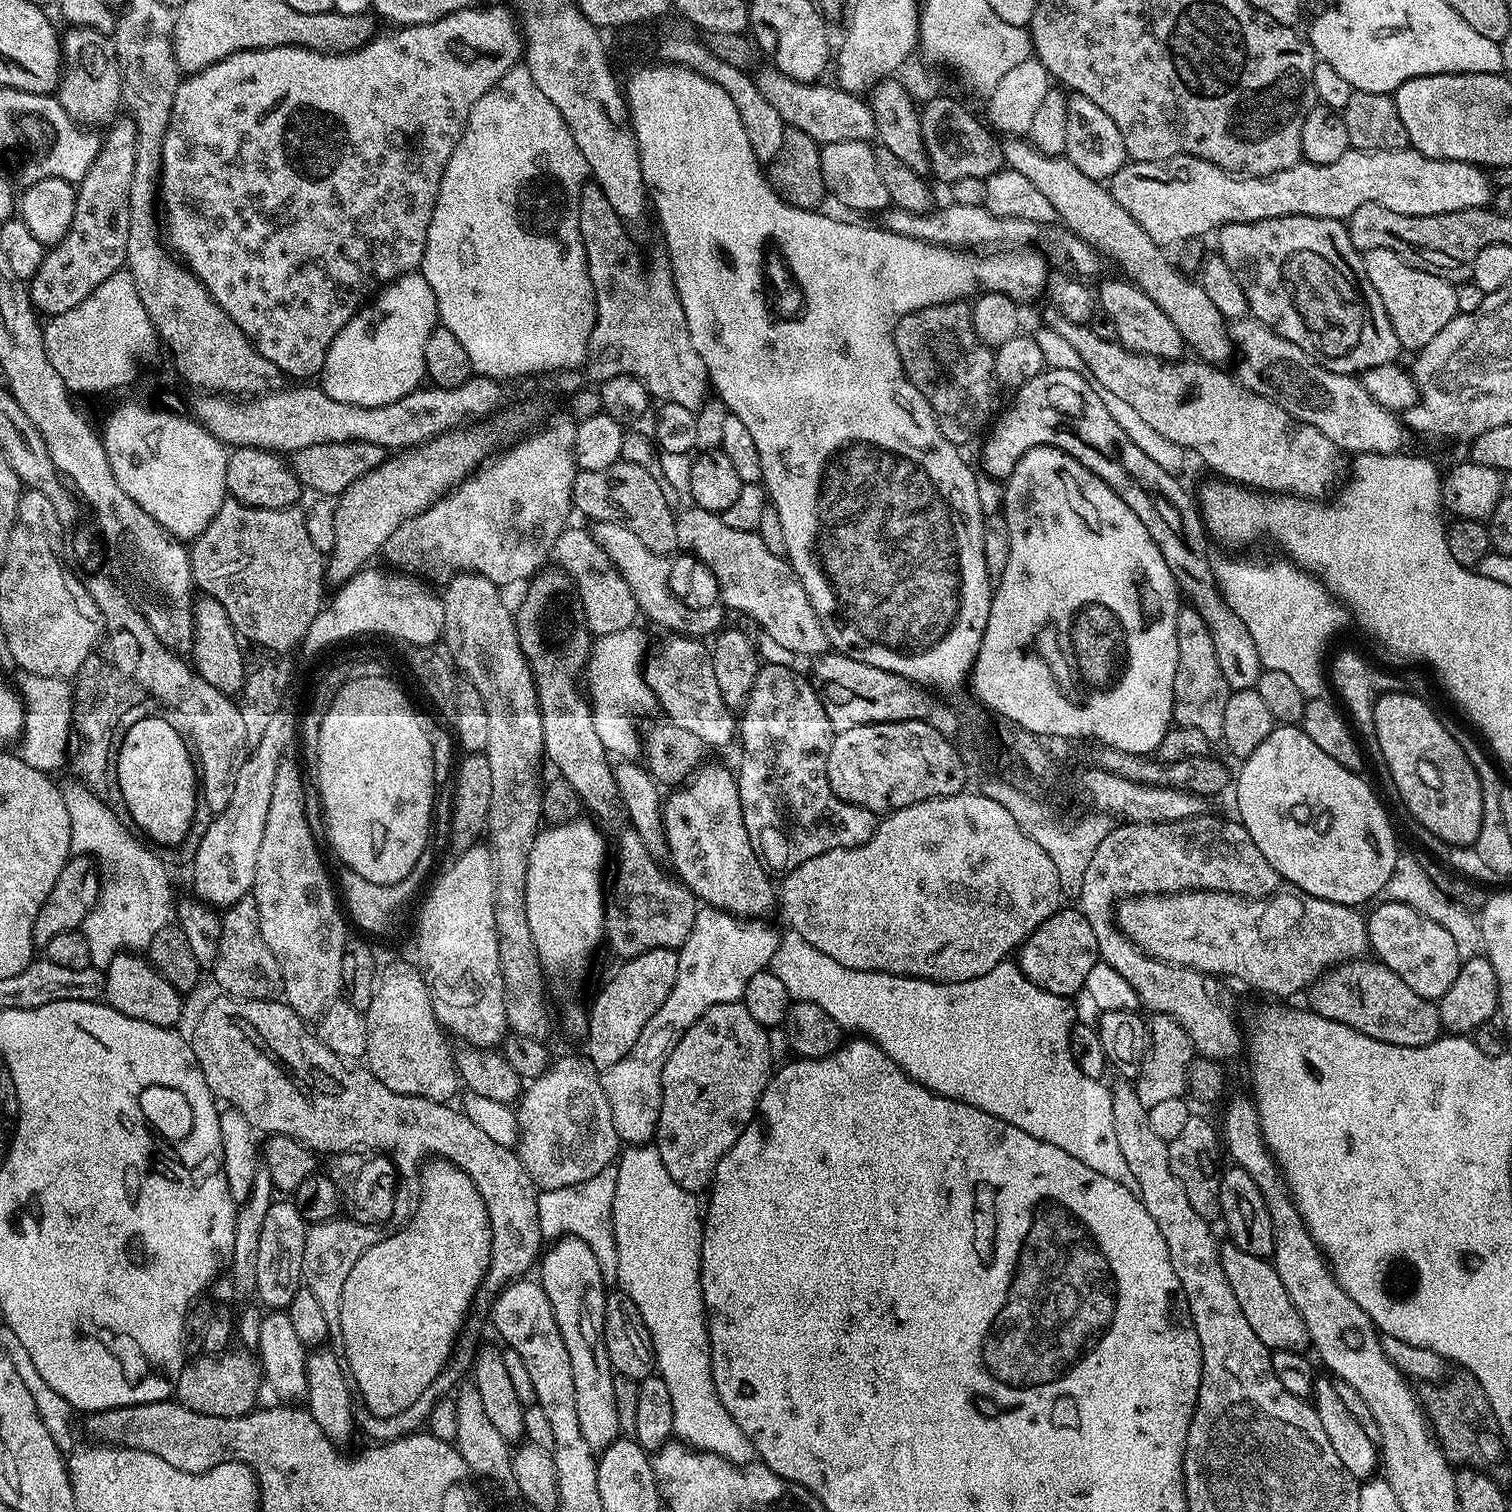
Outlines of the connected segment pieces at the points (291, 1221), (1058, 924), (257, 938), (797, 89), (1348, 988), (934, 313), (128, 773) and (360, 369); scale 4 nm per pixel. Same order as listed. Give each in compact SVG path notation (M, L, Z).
M273 1202L270 1210L266 1210L266 1219L262 1225L262 1234L258 1241L258 1278L255 1295L260 1296L259 1303L268 1310L287 1310L290 1302L294 1302L294 1294L302 1287L302 1254L304 1253L304 1233L306 1225L302 1214L295 1203L280 1204Z
M1076 906L1061 907L1059 912L1046 918L1046 922L1042 922L1034 934L1026 937L1018 949L1018 963L1024 977L1034 982L1034 986L1050 990L1050 994L1069 998L1075 997L1075 992L1083 993L1086 978L1099 960L1094 930L1090 930L1090 922L1086 922Z
M243 896L234 902L222 916L222 942L218 942L218 958L210 969L216 975L216 984L221 993L236 996L239 1000L275 1000L284 991L282 970L262 938L258 922L256 899Z
M762 68L754 76L758 90L762 90L762 98L766 98L766 102L770 102L774 110L778 110L787 127L802 130L802 134L810 134L810 138L814 138L821 146L855 140L872 142L877 139L874 110L867 99L845 92L839 86L831 88L830 85L824 84L825 82L804 84L800 80L783 76L777 68Z
M1367 959L1350 960L1346 964L1337 964L1329 968L1307 989L1307 1007L1322 1018L1342 1022L1374 1038L1378 1042L1390 1042L1403 1048L1421 1048L1439 1040L1442 1035L1440 1027L1440 1009L1435 1003L1423 1000L1394 970L1379 962L1367 964Z
M951 300L906 314L898 322L894 342L904 375L930 402L938 426L950 443L964 446L980 427L983 429L993 419L992 407L998 393L994 352L978 338L972 309L967 303Z
M150 717L126 730L114 784L120 787L120 796L132 815L131 823L153 845L180 844L187 838L196 816L196 804L198 808L198 768L177 725Z
M419 270L408 272L393 280L391 284L383 285L375 293L374 299L365 303L360 311L350 318L350 322L346 322L346 326L338 330L334 342L330 344L324 370L318 377L324 392L334 398L334 402L373 408L398 402L398 398L416 391L426 376L426 342L429 341L432 331L438 327L439 318L434 290L430 290L430 282L426 282Z

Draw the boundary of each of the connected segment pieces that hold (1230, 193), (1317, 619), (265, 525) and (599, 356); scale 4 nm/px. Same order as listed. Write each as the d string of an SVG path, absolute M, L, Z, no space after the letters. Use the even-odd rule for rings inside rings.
M1411 146L1377 152L1362 152L1358 148L1349 147L1342 158L1329 164L1301 162L1269 176L1246 176L1228 172L1197 156L1175 156L1154 162L1125 162L1112 173L1110 191L1118 206L1122 206L1122 210L1126 210L1126 214L1130 214L1130 218L1134 218L1134 222L1138 222L1138 226L1142 226L1142 230L1146 230L1146 234L1150 234L1156 244L1169 246L1168 244L1180 244L1183 240L1192 240L1195 236L1204 236L1207 232L1215 233L1222 226L1234 222L1258 222L1266 218L1287 216L1347 221L1354 210L1358 210L1358 206L1363 204L1386 206L1386 210L1394 210L1394 214L1407 216L1433 216L1483 208L1491 205L1494 200L1494 187L1488 181L1488 176L1489 173L1479 164L1430 158Z
M1279 558L1273 564L1263 564L1260 560L1224 560L1219 561L1215 569L1216 583L1220 595L1242 622L1246 622L1246 630L1250 630L1251 637L1258 648L1258 656L1264 668L1279 670L1286 674L1302 690L1305 698L1320 698L1325 695L1326 688L1326 656L1328 639L1343 626L1349 623L1350 616L1347 608L1331 596L1321 580L1317 580L1311 572L1292 563L1287 558Z
M231 498L214 514L210 526L191 541L192 583L205 597L217 600L245 641L253 640L274 654L294 649L310 630L325 603L326 556L311 540L305 513L299 507L251 508Z
M595 182L585 184L580 195L578 230L582 234L588 277L596 299L596 321L594 330L590 330L588 356L582 365L582 372L596 386L615 376L633 376L647 386L653 401L665 404L678 402L678 406L700 409L710 396L708 371L702 362L702 354L698 354L698 350L694 350L694 342L690 342L690 326L686 326L686 314L682 311L682 302L676 293L667 259L660 258L649 268L640 265L640 256L628 237L629 229L618 218L618 214L614 214L610 202L606 202L602 190Z

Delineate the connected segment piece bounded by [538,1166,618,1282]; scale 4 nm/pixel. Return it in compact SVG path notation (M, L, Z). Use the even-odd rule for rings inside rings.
M609 1166L598 1170L594 1178L586 1178L586 1182L578 1182L565 1188L546 1188L538 1195L538 1226L541 1237L573 1236L586 1242L586 1246L594 1250L594 1258L598 1258L598 1266L608 1282L615 1281L618 1270L618 1250L612 1225L615 1185L616 1170Z

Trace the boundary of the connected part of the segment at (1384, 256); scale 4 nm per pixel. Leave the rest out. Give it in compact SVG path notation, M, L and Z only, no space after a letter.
M1370 250L1363 253L1363 257L1366 278L1370 278L1370 286L1374 286L1374 290L1378 290L1378 298L1382 298L1382 306L1390 318L1390 326L1394 326L1394 334L1398 334L1401 349L1425 348L1430 338L1438 335L1438 330L1458 314L1457 285L1453 281L1410 266L1398 258L1394 250Z

